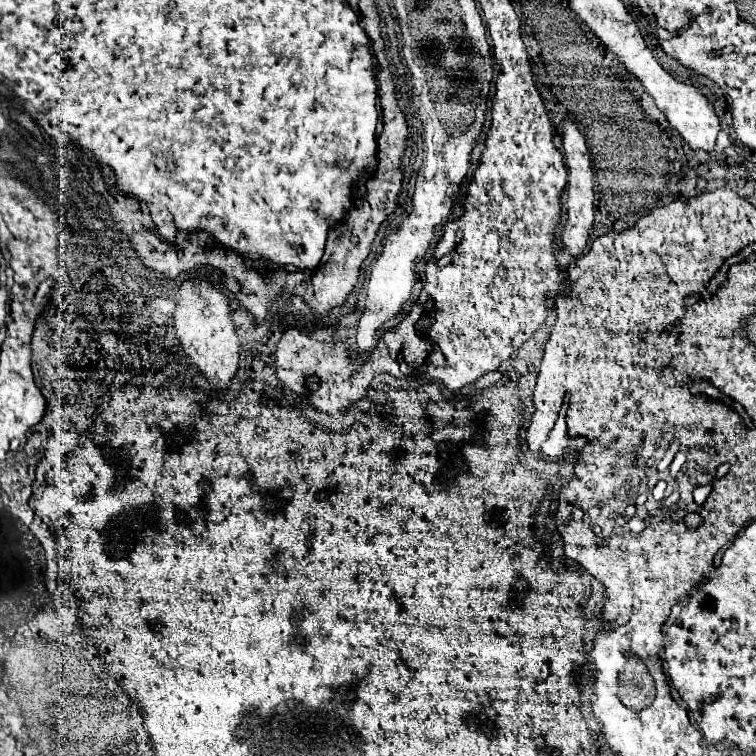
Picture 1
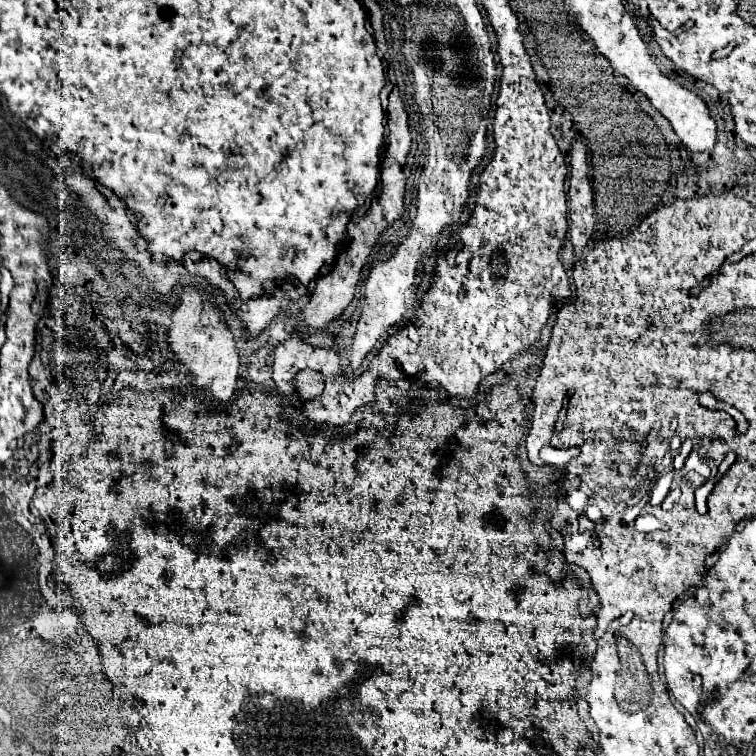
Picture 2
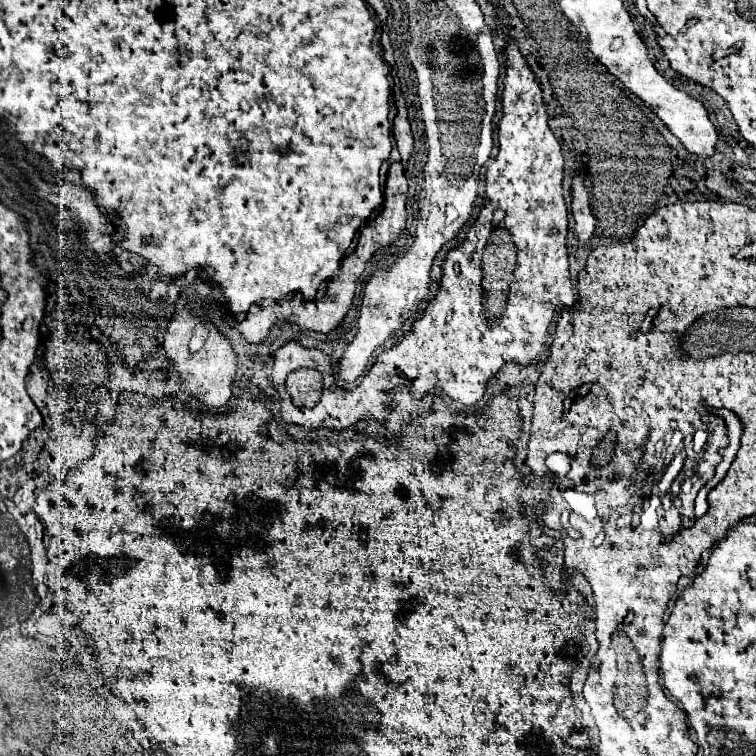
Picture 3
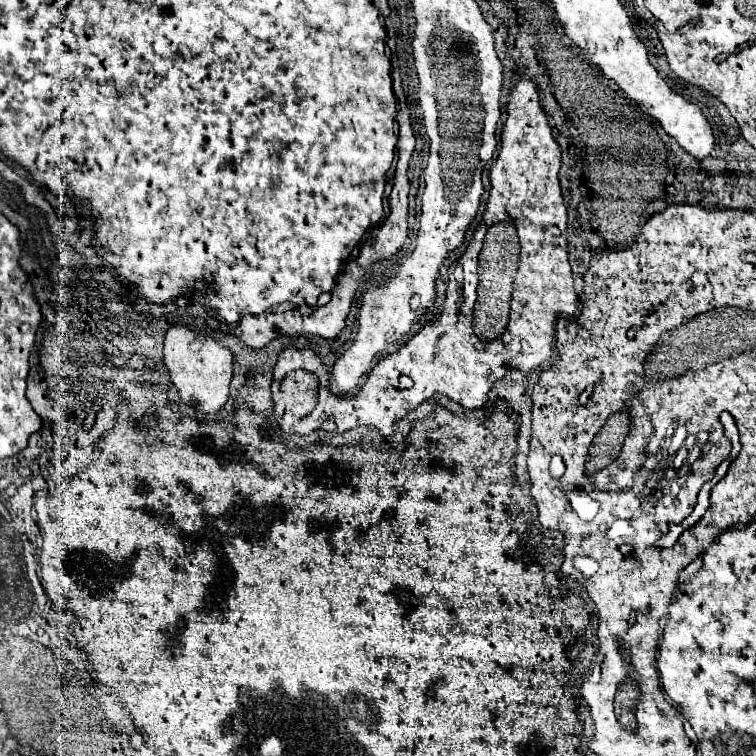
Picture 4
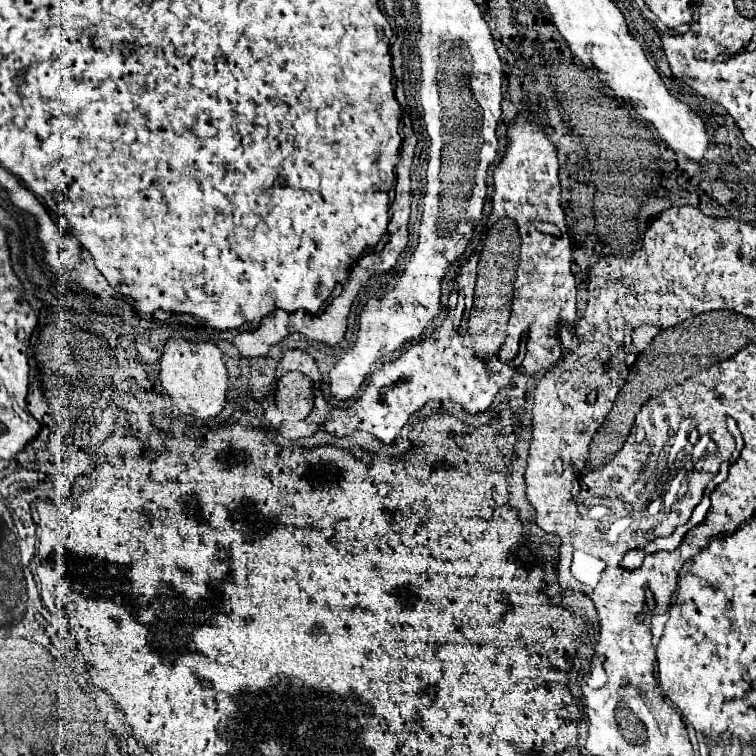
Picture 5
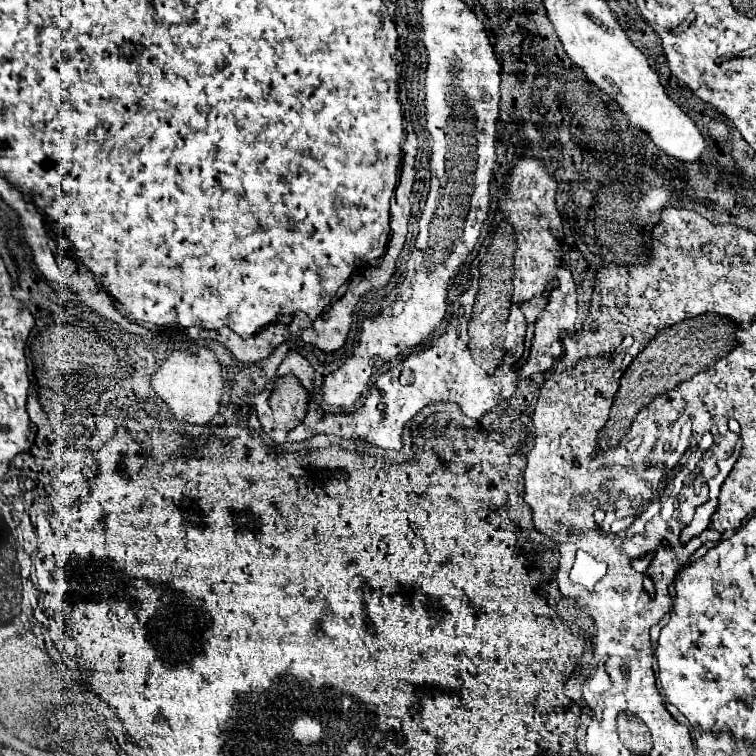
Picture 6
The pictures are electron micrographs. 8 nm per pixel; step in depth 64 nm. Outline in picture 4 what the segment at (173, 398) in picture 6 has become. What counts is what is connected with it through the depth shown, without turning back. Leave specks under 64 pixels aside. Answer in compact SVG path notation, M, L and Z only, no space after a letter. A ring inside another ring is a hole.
M170 324L162 342L162 364L168 370L168 382L178 392L180 404L194 406L202 414L216 414L226 404L232 378L232 352L218 344L210 332Z

